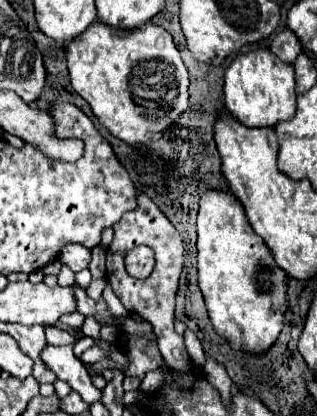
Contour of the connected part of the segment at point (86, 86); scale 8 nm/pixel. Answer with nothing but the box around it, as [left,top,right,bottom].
[65,21,189,143]

